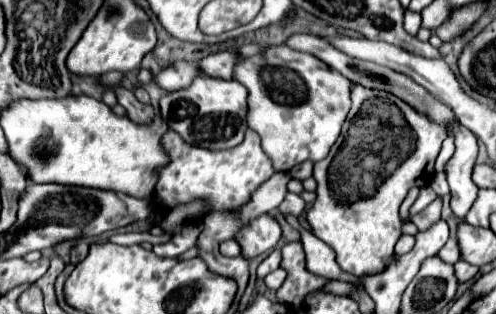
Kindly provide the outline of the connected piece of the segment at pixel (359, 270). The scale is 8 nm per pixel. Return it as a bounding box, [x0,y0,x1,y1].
[307,84,447,276]

